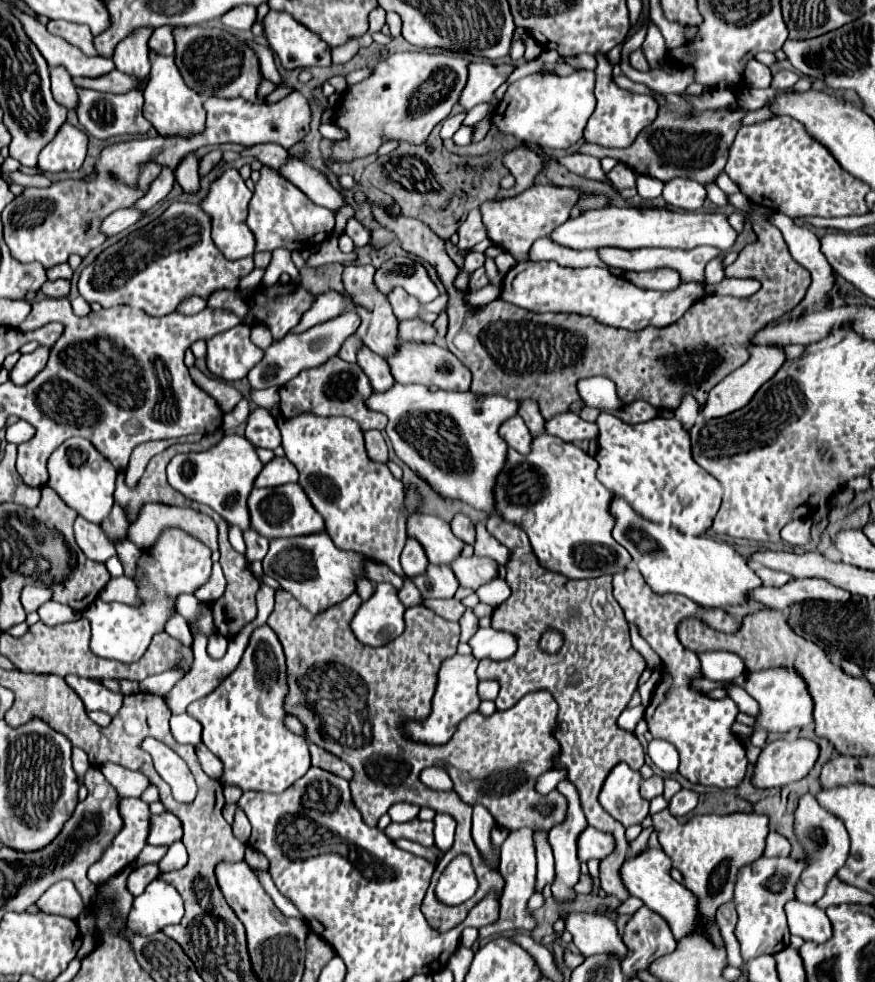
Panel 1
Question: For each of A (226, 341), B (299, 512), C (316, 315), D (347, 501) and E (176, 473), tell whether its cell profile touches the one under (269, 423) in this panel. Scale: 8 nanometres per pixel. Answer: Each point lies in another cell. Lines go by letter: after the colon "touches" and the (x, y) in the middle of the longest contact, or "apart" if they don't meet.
A: apart
B: apart
C: apart
D: touches (279, 431)
E: touches (250, 441)

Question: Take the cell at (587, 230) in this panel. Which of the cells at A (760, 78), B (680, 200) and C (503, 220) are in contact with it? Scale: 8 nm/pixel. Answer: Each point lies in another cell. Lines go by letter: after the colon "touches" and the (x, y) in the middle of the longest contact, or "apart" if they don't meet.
A: apart
B: touches (683, 211)
C: touches (558, 226)

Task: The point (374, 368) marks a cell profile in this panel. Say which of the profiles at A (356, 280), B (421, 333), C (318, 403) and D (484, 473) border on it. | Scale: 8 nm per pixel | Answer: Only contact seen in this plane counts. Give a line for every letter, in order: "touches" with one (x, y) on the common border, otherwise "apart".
A: touches (374, 351)
B: apart
C: touches (365, 374)
D: touches (384, 390)

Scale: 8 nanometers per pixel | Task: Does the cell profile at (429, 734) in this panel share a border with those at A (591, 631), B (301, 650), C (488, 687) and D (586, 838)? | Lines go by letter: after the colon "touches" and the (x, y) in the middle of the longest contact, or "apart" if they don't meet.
A: touches (476, 673)
B: touches (430, 712)
C: touches (478, 693)
D: apart

